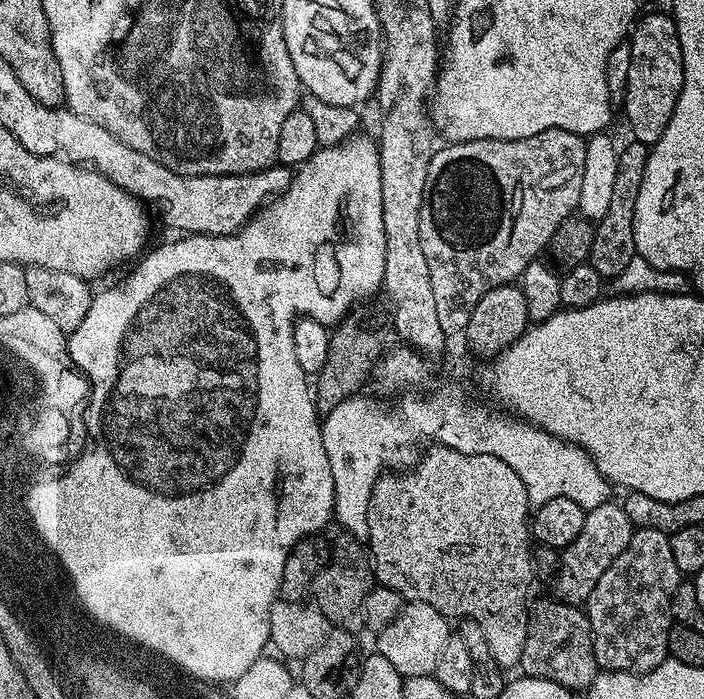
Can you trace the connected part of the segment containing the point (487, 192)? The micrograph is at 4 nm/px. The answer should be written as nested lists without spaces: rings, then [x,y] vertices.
[[[542,130],[530,138],[517,140],[467,140],[461,144],[449,143],[448,148],[433,151],[430,170],[426,178],[426,190],[422,198],[422,210],[418,222],[418,234],[422,238],[422,254],[426,254],[426,266],[430,266],[430,282],[434,286],[434,303],[438,306],[438,322],[445,334],[463,333],[470,322],[474,306],[478,306],[486,290],[494,290],[503,284],[519,281],[520,275],[537,259],[540,251],[548,248],[550,238],[567,216],[573,215],[579,206],[583,168],[586,166],[585,137],[570,134],[568,130]]]

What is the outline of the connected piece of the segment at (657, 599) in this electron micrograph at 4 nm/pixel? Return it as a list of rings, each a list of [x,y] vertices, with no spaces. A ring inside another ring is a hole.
[[[653,528],[633,531],[630,546],[610,562],[590,594],[586,611],[592,627],[597,665],[610,672],[649,673],[669,659],[668,635],[674,626],[672,599],[682,581],[670,550],[669,533]]]

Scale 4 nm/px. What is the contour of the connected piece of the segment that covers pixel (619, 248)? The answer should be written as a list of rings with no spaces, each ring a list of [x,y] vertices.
[[[631,142],[619,149],[617,178],[614,183],[614,194],[611,195],[610,206],[606,214],[596,224],[594,246],[590,250],[587,263],[598,270],[605,281],[615,281],[636,254],[636,243],[634,242],[634,206],[638,206],[638,190],[642,190],[642,176],[646,174],[646,162],[650,151],[649,145],[639,142]]]

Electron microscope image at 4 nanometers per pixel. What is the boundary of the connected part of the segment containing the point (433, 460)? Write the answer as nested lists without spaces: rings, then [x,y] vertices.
[[[432,446],[421,455],[420,463],[415,468],[396,474],[393,480],[381,478],[377,480],[368,503],[368,538],[367,547],[370,549],[374,576],[383,587],[394,590],[405,601],[434,606],[442,615],[449,618],[465,616],[465,621],[482,626],[486,633],[486,642],[490,642],[490,654],[496,659],[501,669],[515,669],[522,658],[522,646],[526,646],[526,630],[528,629],[528,610],[530,599],[528,591],[532,588],[534,578],[533,545],[530,543],[530,505],[526,486],[522,486],[522,478],[502,462],[502,458],[494,458],[490,454],[462,454],[453,448]]]

